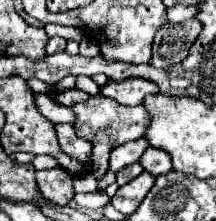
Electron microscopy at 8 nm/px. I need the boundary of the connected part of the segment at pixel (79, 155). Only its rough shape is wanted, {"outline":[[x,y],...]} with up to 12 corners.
{"outline":[[58,123],[56,133],[66,155],[92,167],[92,145],[76,137],[72,125]]}

